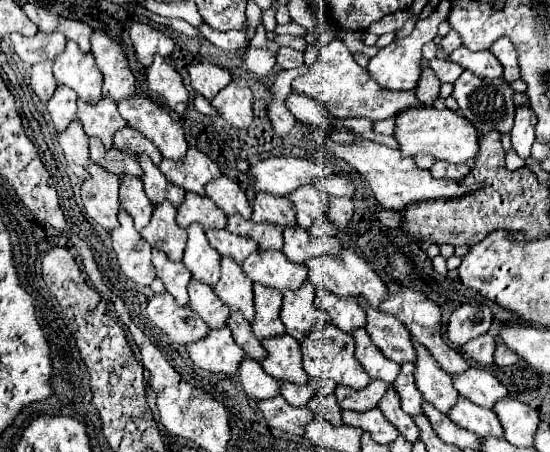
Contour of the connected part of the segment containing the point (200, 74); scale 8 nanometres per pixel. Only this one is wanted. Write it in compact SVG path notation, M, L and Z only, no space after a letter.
M214 63L192 65L190 67L190 79L192 79L192 87L200 95L204 95L208 101L212 101L212 97L232 81L230 73Z

